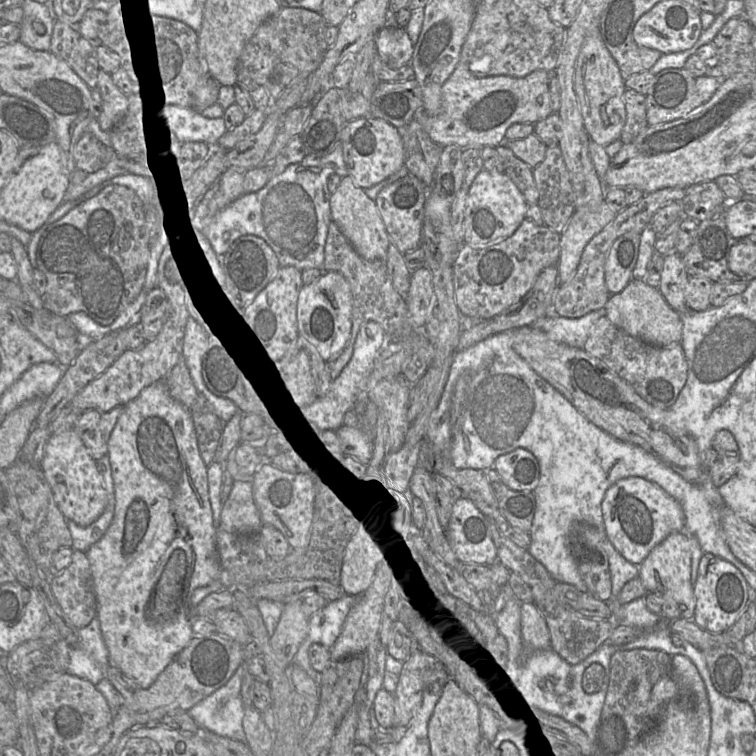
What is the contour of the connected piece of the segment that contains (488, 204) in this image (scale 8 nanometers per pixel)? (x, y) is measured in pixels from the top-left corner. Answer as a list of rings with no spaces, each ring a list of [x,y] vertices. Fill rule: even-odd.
[[[483,169],[475,177],[467,194],[464,242],[470,247],[484,247],[504,241],[526,219],[528,206],[521,191],[505,173]]]

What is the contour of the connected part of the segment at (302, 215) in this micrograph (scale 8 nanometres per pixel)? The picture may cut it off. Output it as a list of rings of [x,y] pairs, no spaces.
[[[341,143],[324,157],[306,155],[297,164],[289,165],[284,172],[271,178],[267,184],[257,192],[244,193],[234,202],[211,217],[205,215],[205,205],[217,190],[217,182],[205,194],[197,213],[197,231],[203,232],[209,239],[214,251],[222,258],[230,245],[243,235],[254,235],[262,238],[274,251],[280,267],[293,266],[300,271],[317,268],[322,270],[325,258],[325,243],[327,233],[332,220],[328,178],[337,174],[340,177],[349,175],[344,158]]]

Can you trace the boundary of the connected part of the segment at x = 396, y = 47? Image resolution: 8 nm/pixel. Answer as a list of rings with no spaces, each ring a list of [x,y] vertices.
[[[389,22],[376,35],[377,53],[391,68],[410,65],[414,44],[405,28]]]

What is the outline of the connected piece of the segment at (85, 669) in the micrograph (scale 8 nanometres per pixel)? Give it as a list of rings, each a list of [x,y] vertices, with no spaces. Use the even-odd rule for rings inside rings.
[[[94,618],[88,625],[78,628],[77,641],[70,644],[68,672],[76,677],[86,679],[97,685],[105,677],[105,668],[109,663],[108,650],[102,637],[100,622]]]

